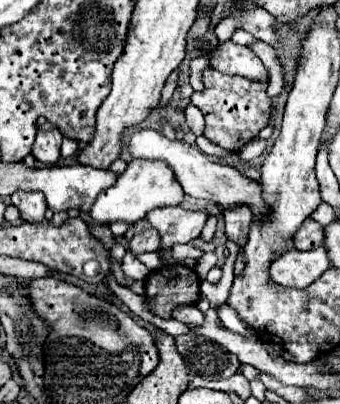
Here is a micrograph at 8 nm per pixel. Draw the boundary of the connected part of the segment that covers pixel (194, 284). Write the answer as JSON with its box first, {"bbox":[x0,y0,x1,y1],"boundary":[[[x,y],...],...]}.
{"bbox":[146,263,200,319],"boundary":[[[174,263],[174,265],[164,265],[160,271],[152,271],[146,279],[146,301],[148,307],[154,315],[162,319],[172,319],[172,311],[176,307],[184,305],[196,305],[200,299],[200,279],[192,267]]]}

